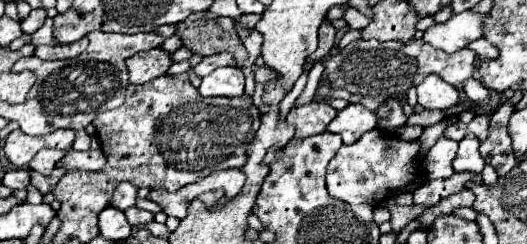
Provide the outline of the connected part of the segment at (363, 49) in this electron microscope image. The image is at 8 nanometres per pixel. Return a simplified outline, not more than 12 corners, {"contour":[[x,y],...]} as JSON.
{"contour":[[421,38],[357,40],[323,80],[351,94],[395,96],[439,74],[461,88],[477,54]]}

